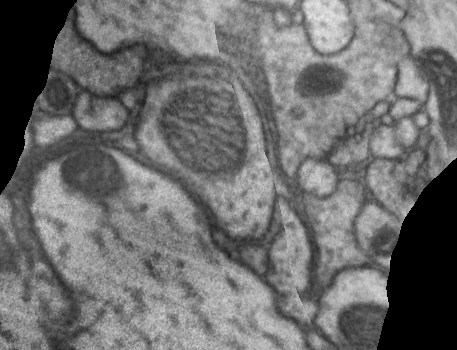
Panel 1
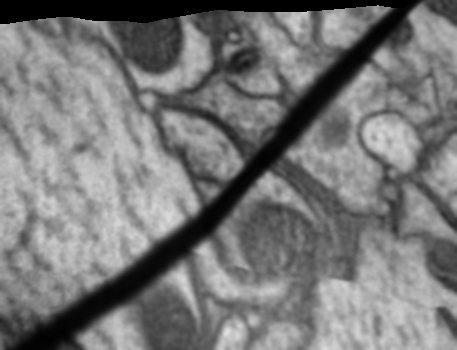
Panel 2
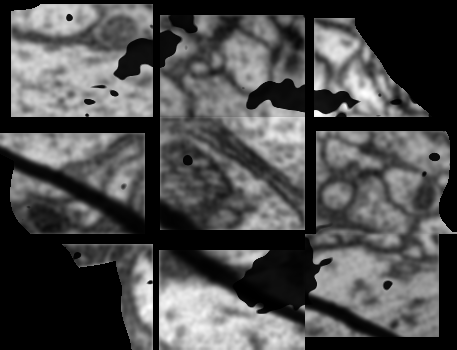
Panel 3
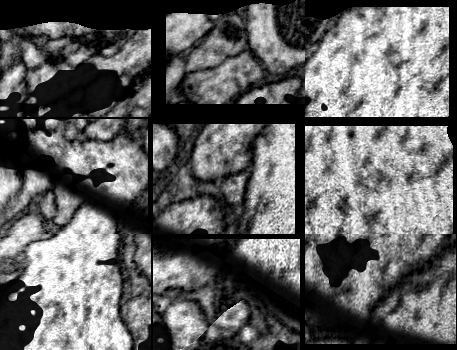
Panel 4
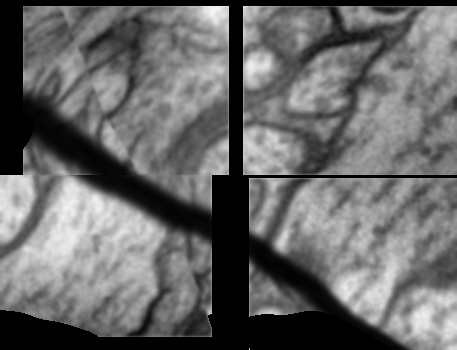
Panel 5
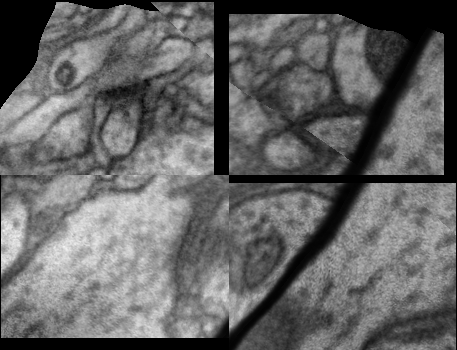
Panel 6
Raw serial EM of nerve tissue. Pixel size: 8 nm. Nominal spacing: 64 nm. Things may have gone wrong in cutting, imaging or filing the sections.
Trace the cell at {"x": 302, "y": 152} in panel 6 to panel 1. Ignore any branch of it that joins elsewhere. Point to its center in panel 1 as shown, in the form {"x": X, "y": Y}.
{"x": 317, "y": 177}

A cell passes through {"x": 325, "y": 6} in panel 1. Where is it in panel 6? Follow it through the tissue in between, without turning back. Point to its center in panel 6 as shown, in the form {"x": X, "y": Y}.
{"x": 121, "y": 131}

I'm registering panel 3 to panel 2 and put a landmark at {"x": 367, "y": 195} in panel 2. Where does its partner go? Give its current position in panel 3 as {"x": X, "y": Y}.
{"x": 204, "y": 97}

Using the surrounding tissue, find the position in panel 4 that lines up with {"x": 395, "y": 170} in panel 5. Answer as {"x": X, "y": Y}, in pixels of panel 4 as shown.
{"x": 314, "y": 217}

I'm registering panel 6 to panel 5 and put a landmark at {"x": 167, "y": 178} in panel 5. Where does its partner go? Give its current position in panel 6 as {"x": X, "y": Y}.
{"x": 228, "y": 226}

